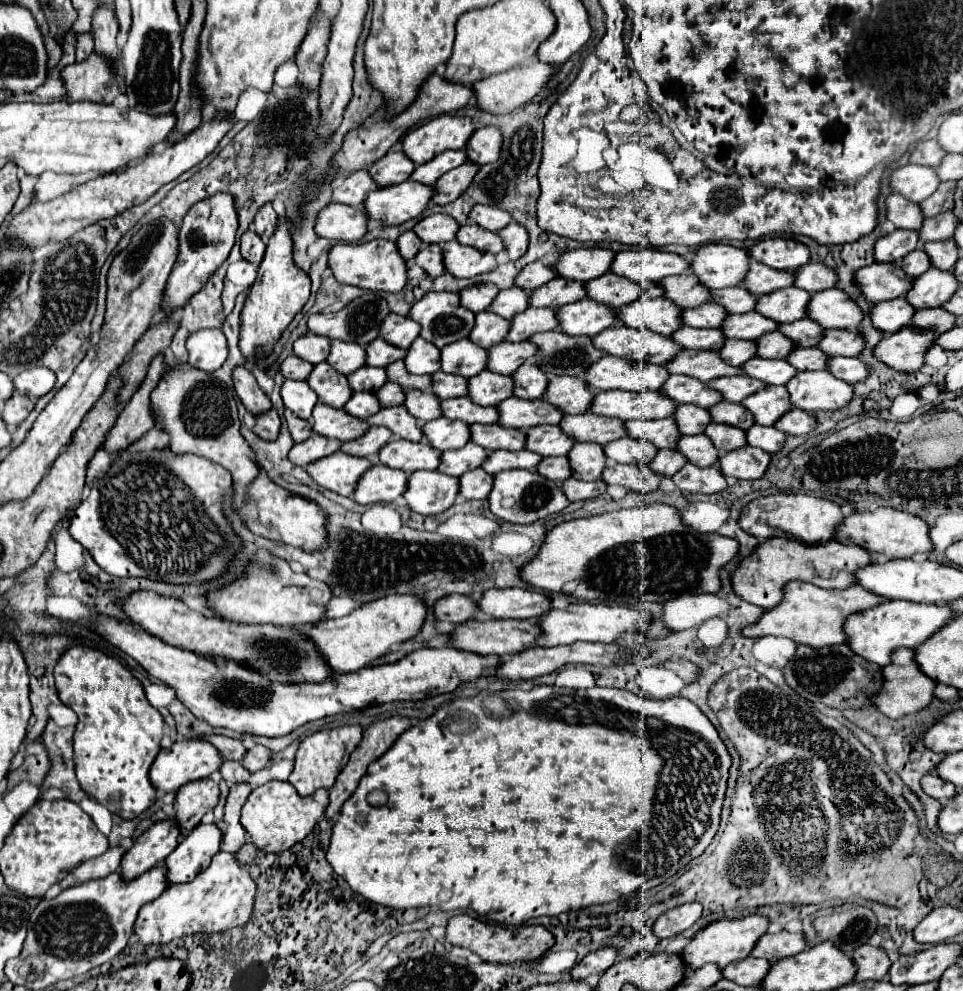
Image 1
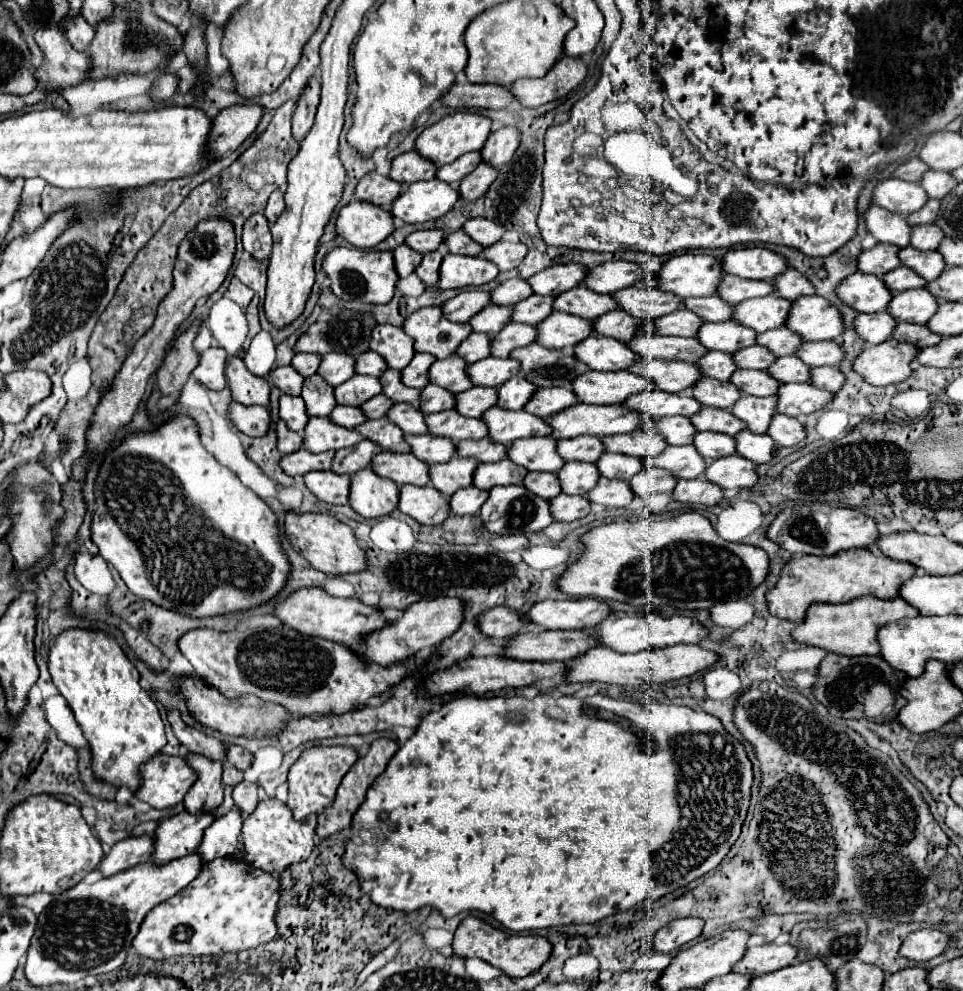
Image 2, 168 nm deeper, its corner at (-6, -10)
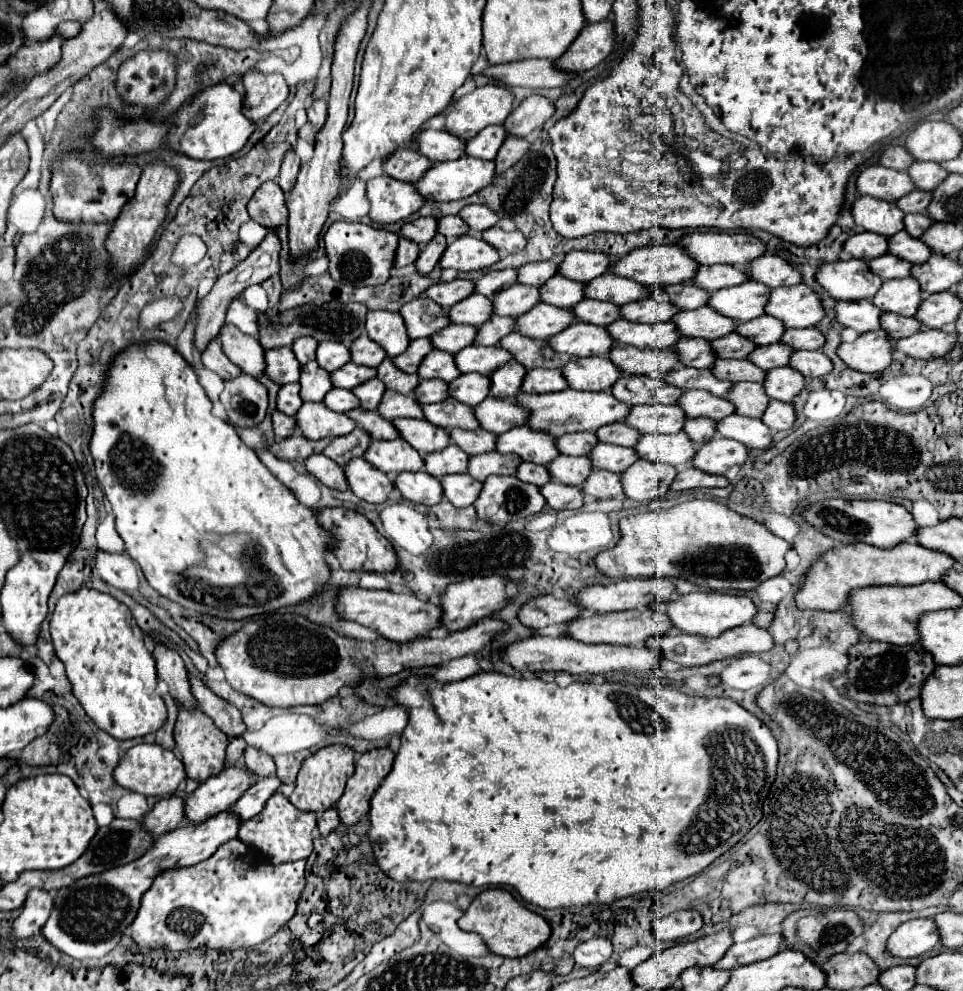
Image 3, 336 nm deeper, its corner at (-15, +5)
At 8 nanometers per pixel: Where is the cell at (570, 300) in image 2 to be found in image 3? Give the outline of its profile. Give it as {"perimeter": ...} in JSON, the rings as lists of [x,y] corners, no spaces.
{"perimeter":[[[550,277],[540,287],[540,301],[548,305],[556,305],[560,309],[570,309],[576,301],[584,299],[584,285],[580,281],[568,281],[566,277]]]}

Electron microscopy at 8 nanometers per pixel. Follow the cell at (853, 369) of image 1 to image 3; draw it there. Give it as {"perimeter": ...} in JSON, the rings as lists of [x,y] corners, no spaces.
{"perimeter":[[[794,351],[788,365],[800,371],[806,379],[820,377],[832,371],[832,361],[828,361],[828,357],[824,357],[824,353],[820,351]]]}

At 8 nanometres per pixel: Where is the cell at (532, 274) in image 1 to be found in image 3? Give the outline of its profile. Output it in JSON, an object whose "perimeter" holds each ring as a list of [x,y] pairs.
{"perimeter":[[[504,269],[504,271],[490,271],[486,275],[482,275],[476,285],[474,285],[474,293],[480,293],[484,297],[492,297],[492,293],[506,289],[508,285],[516,283],[516,269]]]}

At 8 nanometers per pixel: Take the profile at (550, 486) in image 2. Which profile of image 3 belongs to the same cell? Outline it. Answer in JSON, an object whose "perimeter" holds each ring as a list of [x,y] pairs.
{"perimeter":[[[520,463],[518,471],[516,471],[516,479],[532,483],[536,487],[540,487],[540,485],[550,481],[548,469],[544,465],[532,465],[532,463]]]}

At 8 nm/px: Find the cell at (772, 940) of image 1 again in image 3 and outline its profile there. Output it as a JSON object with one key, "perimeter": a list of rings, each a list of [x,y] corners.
{"perimeter":[[[776,933],[776,935],[758,935],[758,937],[750,939],[750,941],[732,945],[726,951],[726,955],[720,961],[716,961],[712,967],[732,971],[736,967],[768,959],[768,957],[772,957],[772,955],[776,955],[780,951],[782,943],[784,943],[784,939],[782,939],[780,933]]]}

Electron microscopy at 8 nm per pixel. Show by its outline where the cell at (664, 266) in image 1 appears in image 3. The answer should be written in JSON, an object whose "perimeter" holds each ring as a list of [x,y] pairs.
{"perimeter":[[[570,251],[564,255],[562,263],[558,265],[558,275],[566,279],[574,279],[580,283],[588,283],[608,271],[612,263],[610,257],[604,253],[584,253],[584,251]]]}

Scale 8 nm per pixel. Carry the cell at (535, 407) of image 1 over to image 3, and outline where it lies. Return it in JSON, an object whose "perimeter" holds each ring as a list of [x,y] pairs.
{"perimeter":[[[488,395],[480,405],[474,407],[474,415],[484,431],[502,435],[512,427],[520,427],[526,423],[526,409],[520,409],[516,401],[500,401]]]}

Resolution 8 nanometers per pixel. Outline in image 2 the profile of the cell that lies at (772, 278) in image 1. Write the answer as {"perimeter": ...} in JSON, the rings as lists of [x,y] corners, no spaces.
{"perimeter":[[[725,276],[717,294],[721,298],[725,298],[729,304],[739,304],[739,302],[749,300],[749,298],[775,294],[775,284],[767,282],[767,280],[749,280],[749,278],[741,278],[741,276]]]}

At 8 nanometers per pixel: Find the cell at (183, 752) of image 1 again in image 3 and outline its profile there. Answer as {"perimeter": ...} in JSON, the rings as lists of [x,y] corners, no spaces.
{"perimeter":[[[140,743],[124,753],[116,769],[112,771],[112,777],[122,789],[128,789],[128,791],[134,791],[146,797],[168,797],[176,791],[178,783],[186,779],[186,771],[184,771],[180,757],[174,751],[166,751],[160,745]]]}

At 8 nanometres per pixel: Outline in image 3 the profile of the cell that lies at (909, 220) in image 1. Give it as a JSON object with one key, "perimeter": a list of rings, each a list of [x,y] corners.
{"perimeter":[[[858,197],[852,205],[852,217],[858,227],[878,235],[892,235],[904,229],[904,213],[894,203],[876,201],[874,197]]]}

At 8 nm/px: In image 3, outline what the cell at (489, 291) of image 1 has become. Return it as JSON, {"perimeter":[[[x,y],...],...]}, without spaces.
{"perimeter":[[[454,279],[450,283],[434,283],[422,295],[436,301],[442,309],[448,309],[452,303],[462,301],[472,293],[472,281],[468,279]]]}

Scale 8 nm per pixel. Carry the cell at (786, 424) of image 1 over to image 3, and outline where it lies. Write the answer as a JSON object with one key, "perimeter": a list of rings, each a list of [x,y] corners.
{"perimeter":[[[770,401],[762,415],[762,423],[768,425],[770,431],[792,429],[794,421],[796,421],[794,407],[790,403],[782,403],[782,401]]]}

